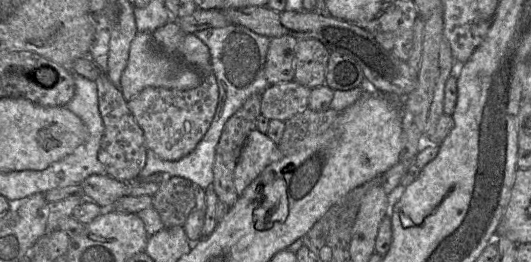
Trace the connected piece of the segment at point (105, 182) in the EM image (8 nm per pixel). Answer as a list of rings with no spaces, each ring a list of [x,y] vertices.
[[[93,174],[81,183],[88,200],[98,204],[103,210],[110,209],[114,202],[128,194],[128,183],[107,174]]]

